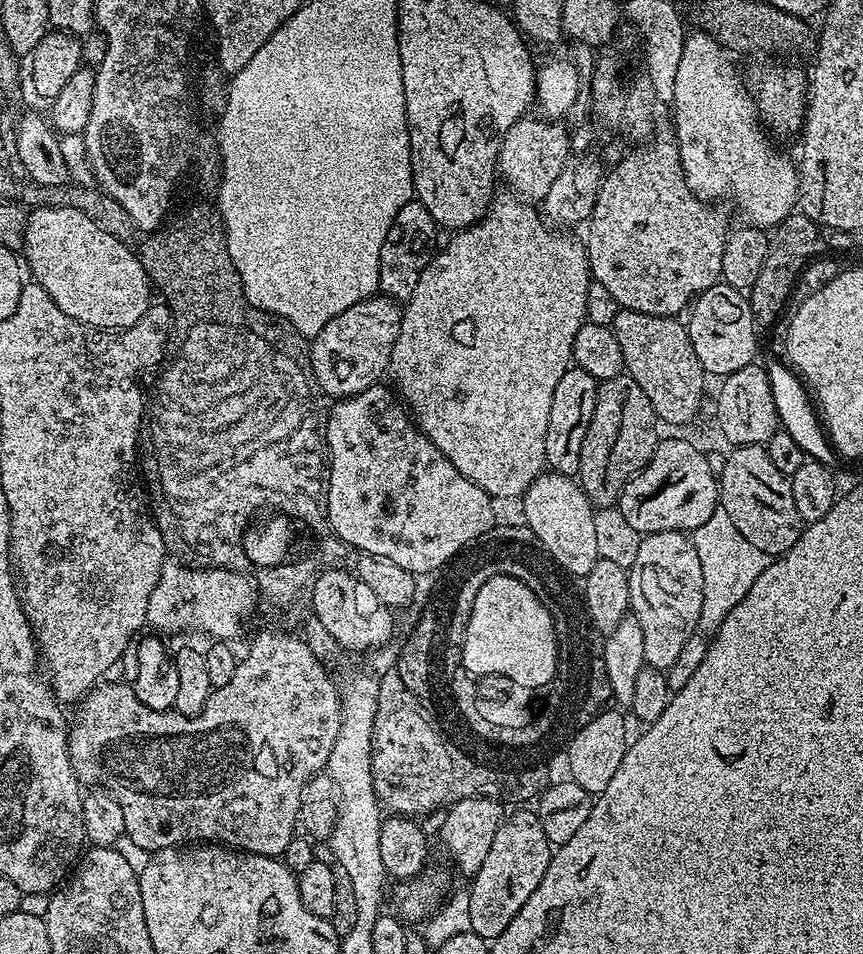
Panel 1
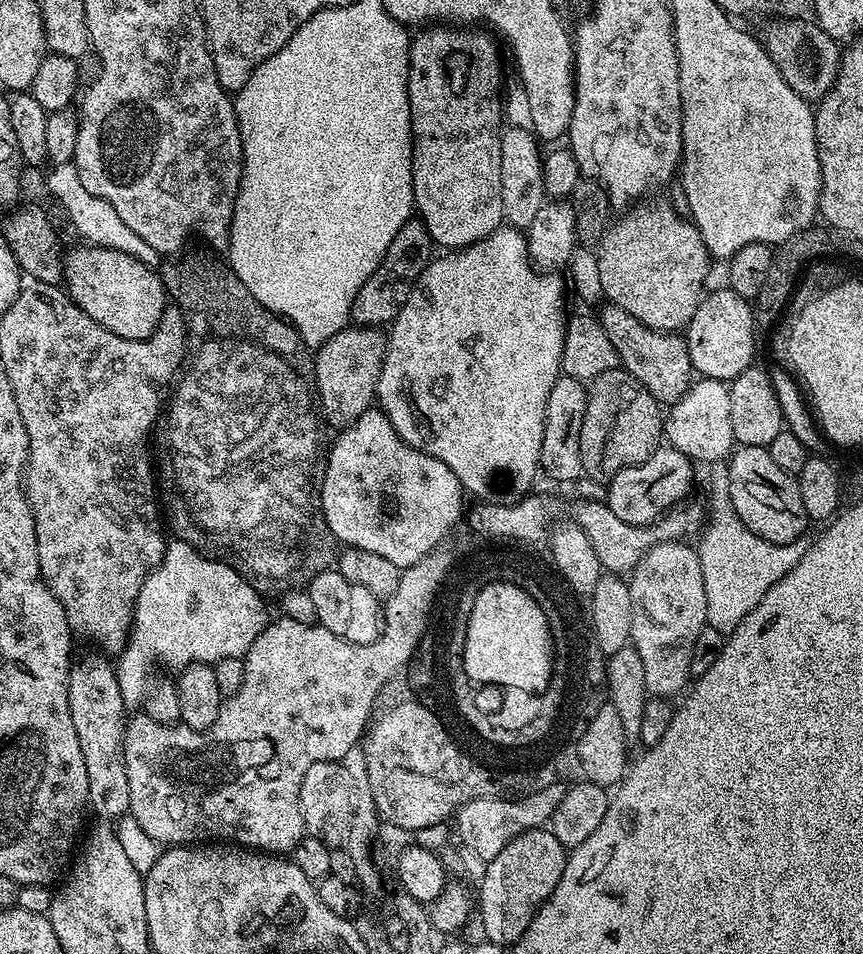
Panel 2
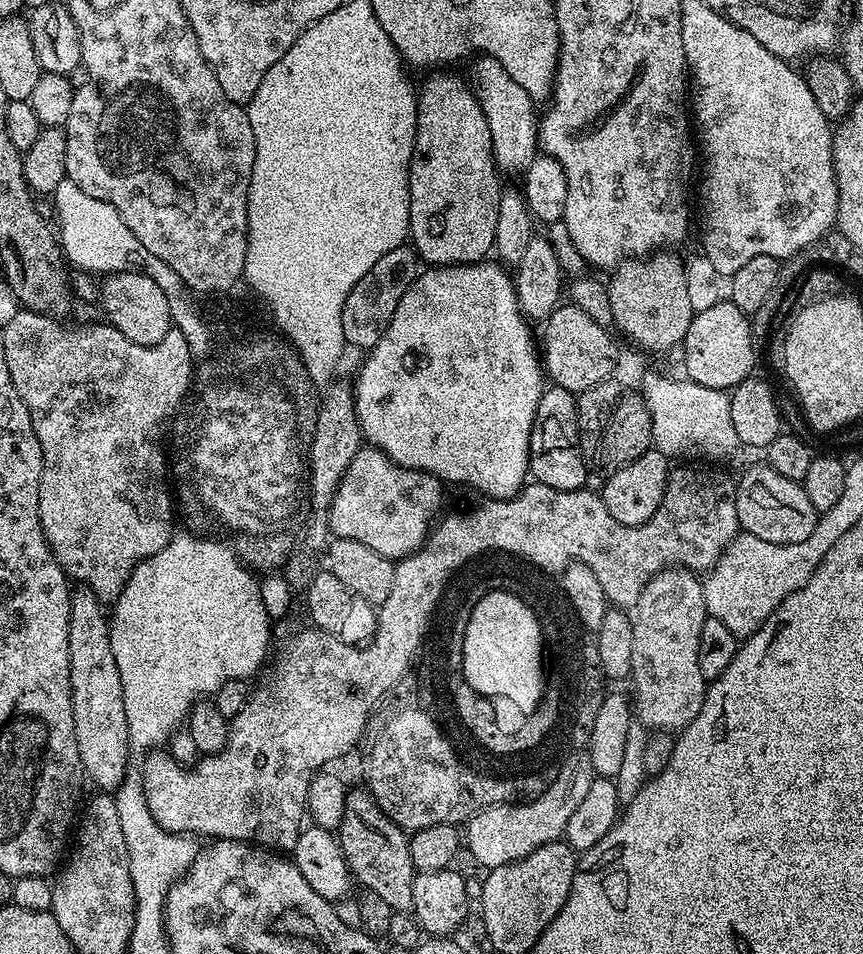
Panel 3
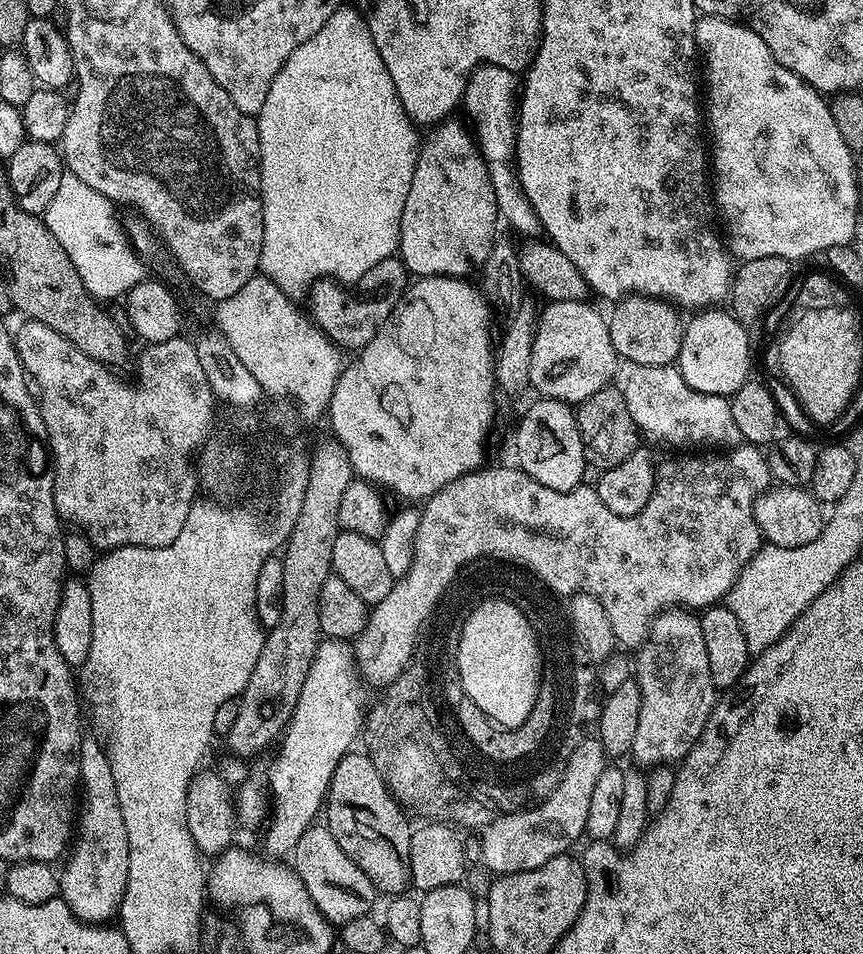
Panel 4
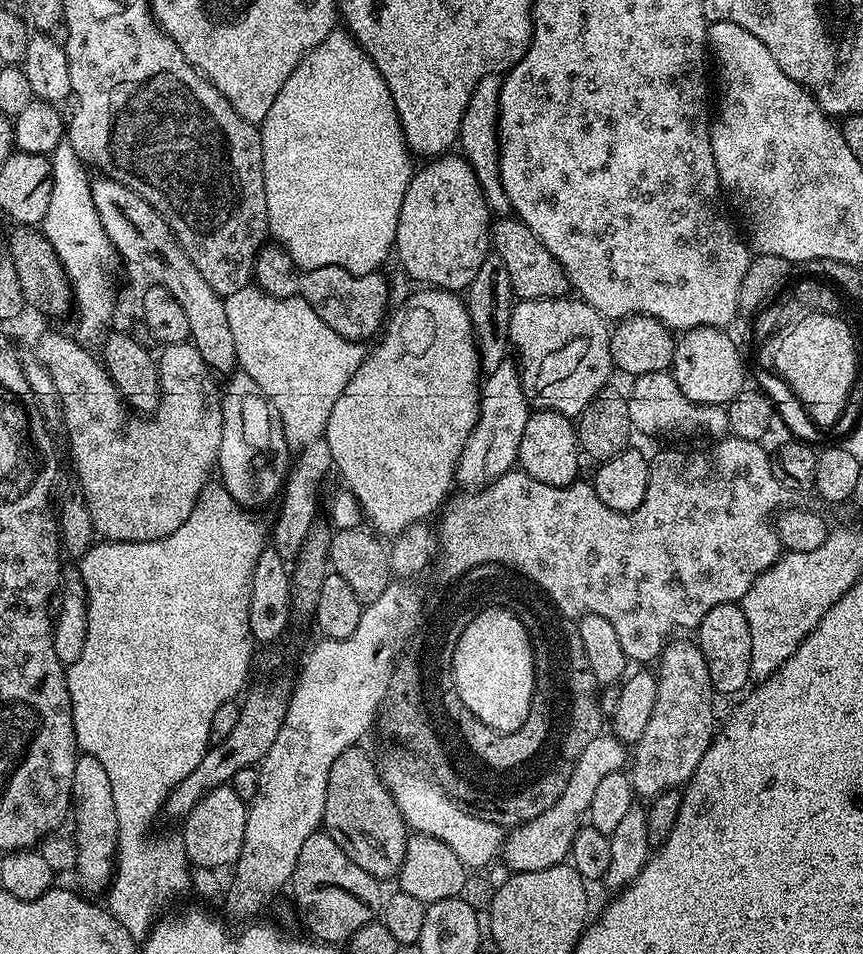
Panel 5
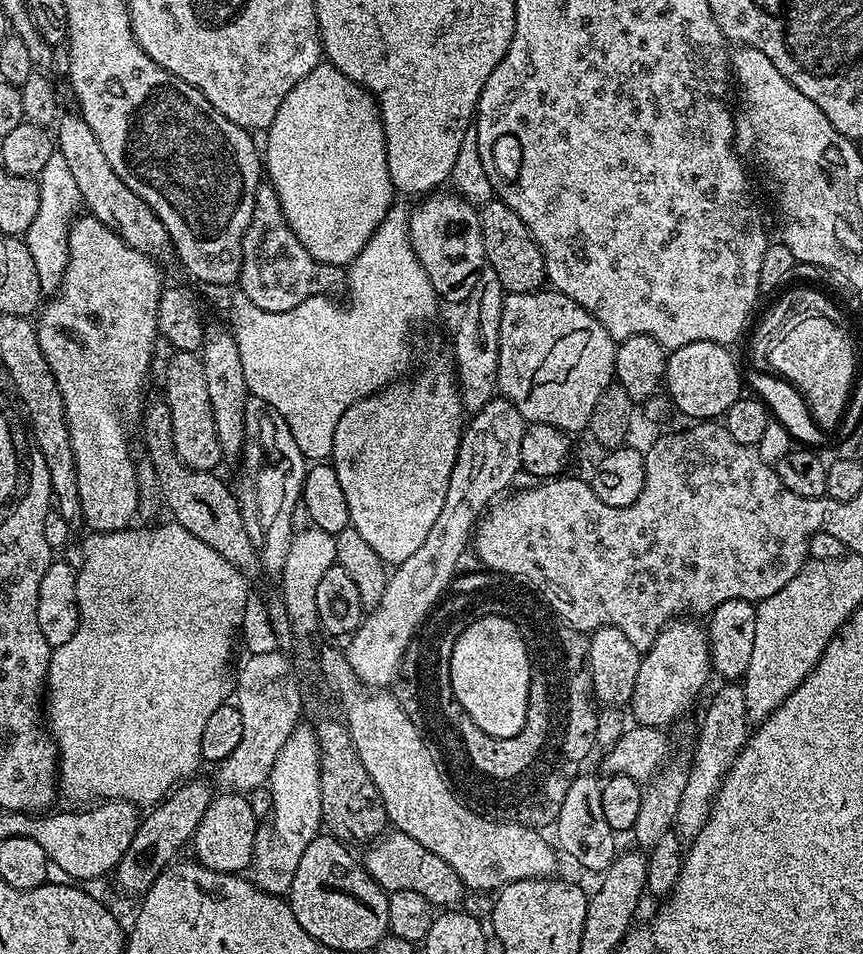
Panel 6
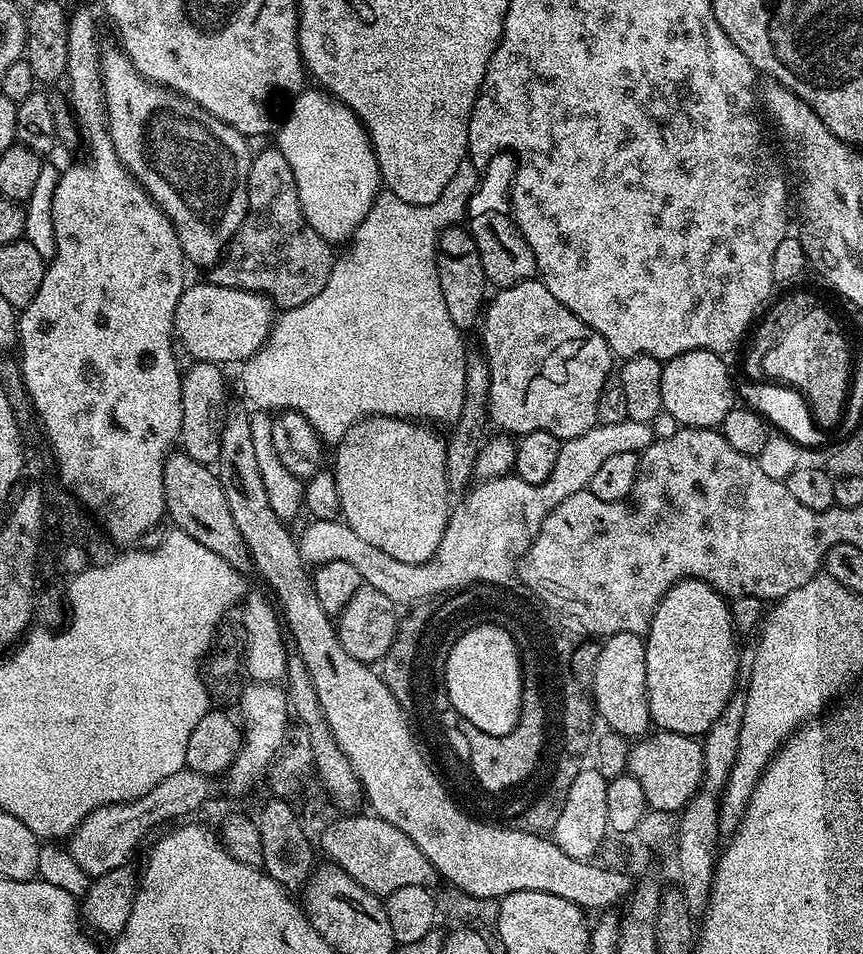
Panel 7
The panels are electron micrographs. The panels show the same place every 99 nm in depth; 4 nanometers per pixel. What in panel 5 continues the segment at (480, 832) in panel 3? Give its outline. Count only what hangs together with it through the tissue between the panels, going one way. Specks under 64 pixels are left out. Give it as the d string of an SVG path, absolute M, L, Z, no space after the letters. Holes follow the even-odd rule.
M601 734L591 739L573 766L570 782L566 790L562 790L562 798L558 798L558 802L554 802L538 818L519 824L515 830L507 833L502 849L502 860L509 864L509 869L512 872L533 872L565 863L569 859L574 838L581 831L580 820L582 824L587 817L588 807L594 798L596 788L602 783L602 778L606 778L606 774L621 771L629 760L629 749L617 736Z

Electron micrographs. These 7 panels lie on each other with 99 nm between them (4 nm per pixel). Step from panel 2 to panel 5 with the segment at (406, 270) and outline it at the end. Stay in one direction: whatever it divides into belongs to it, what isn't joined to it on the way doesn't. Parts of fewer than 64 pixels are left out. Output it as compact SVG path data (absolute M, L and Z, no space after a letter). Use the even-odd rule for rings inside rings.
M265 246L256 255L254 284L274 298L297 296L305 300L314 314L318 314L318 318L322 318L322 322L334 330L334 334L340 334L347 340L366 342L370 336L375 337L381 331L390 312L388 280L380 275L379 271L375 271L365 276L349 276L338 266L299 272L279 247Z

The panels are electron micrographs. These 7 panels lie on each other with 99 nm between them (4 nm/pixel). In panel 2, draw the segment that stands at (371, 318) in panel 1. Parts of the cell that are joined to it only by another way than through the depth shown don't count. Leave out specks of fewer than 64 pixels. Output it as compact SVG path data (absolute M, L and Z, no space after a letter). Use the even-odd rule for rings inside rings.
M349 326L334 334L314 354L316 394L325 423L343 430L354 423L376 400L378 374L388 345L385 333L371 326Z

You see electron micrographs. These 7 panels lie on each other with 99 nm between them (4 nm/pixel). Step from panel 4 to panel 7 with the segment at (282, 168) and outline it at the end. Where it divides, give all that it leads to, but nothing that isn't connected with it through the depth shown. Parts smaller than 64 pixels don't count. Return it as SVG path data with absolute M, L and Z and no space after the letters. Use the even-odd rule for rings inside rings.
M323 90L308 91L301 91L292 101L278 129L278 147L286 162L290 162L306 222L312 223L314 230L318 230L323 240L333 246L340 246L351 241L354 230L364 221L374 198L381 192L380 167L364 123L336 97L329 96Z

